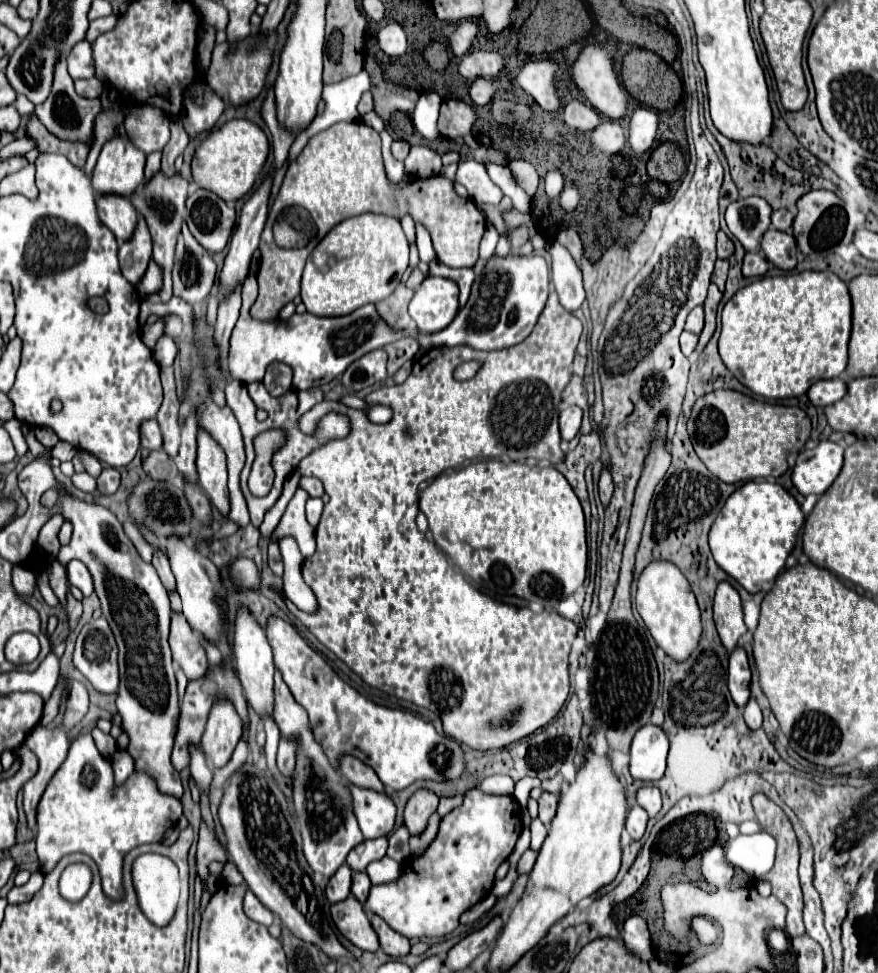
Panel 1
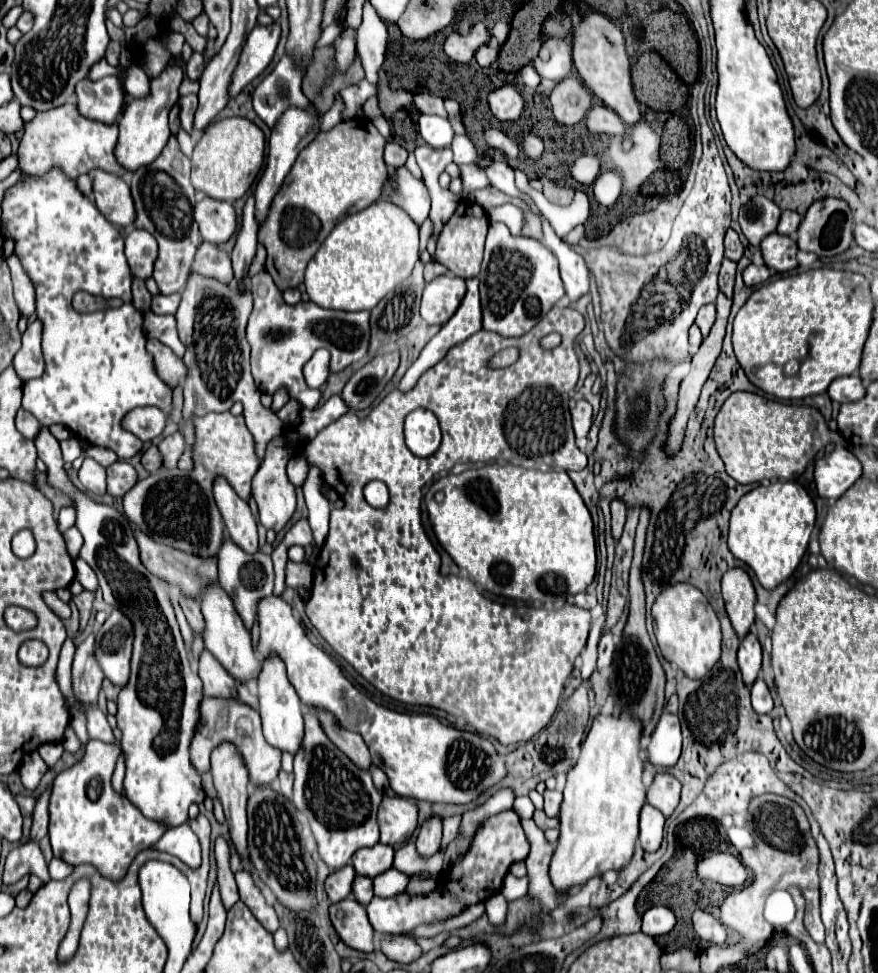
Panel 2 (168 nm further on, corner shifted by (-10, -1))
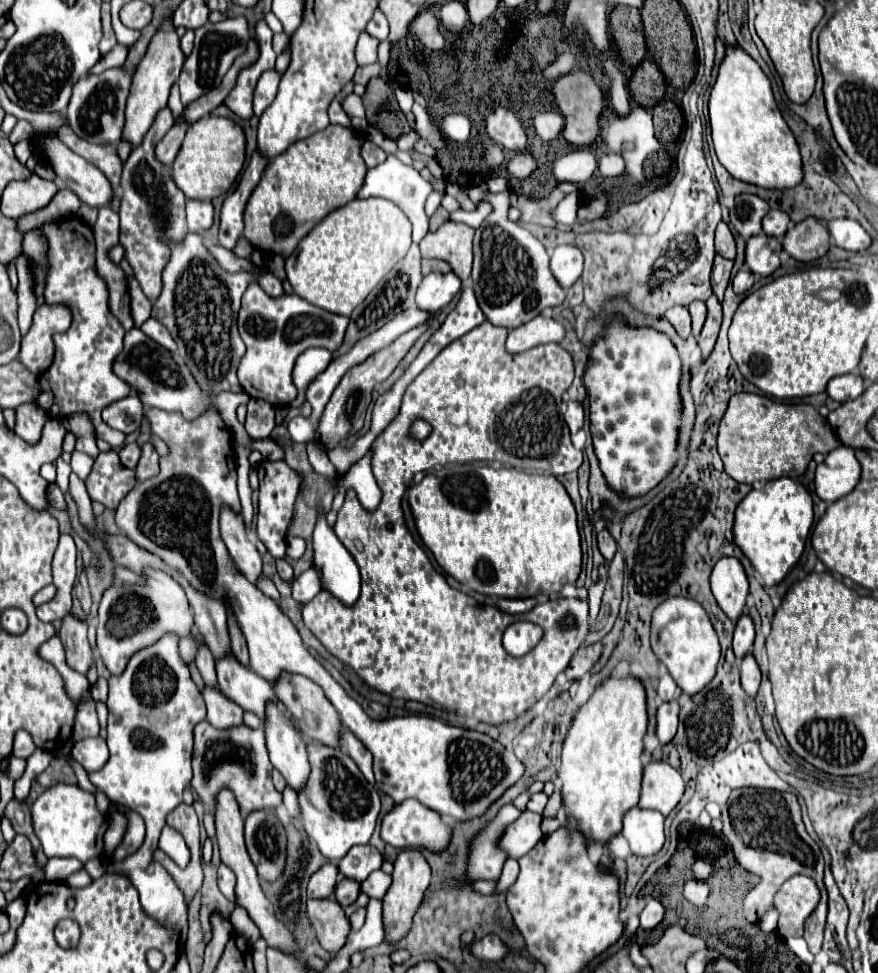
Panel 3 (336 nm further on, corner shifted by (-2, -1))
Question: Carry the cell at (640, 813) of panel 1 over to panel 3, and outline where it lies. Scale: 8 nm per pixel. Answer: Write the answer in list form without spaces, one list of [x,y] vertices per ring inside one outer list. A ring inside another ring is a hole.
[[[633,807],[623,817],[621,835],[635,855],[655,855],[665,843],[663,821],[665,817],[659,811]]]

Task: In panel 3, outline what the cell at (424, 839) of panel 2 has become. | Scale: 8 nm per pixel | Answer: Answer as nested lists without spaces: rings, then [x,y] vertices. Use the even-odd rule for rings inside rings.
[[[403,849],[395,861],[393,885],[389,887],[387,895],[383,897],[383,921],[385,921],[385,931],[387,931],[385,939],[387,941],[395,943],[407,935],[407,931],[411,927],[411,919],[421,903],[425,889],[429,887],[429,881],[431,881],[431,867],[429,867],[423,851],[421,849]]]

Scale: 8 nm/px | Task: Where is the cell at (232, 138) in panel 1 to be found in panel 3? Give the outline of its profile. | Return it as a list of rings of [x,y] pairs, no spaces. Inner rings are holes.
[[[203,117],[191,123],[179,155],[173,161],[173,179],[189,199],[215,199],[225,195],[237,181],[245,163],[245,133],[227,117]]]

